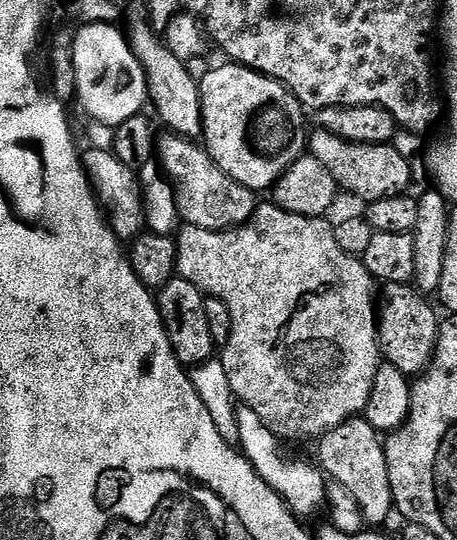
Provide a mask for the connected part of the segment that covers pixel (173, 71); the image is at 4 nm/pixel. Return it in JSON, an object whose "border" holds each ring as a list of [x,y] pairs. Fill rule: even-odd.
{"border":[[[138,16],[125,30],[128,45],[135,53],[138,69],[147,77],[147,96],[150,105],[155,105],[161,121],[167,125],[170,133],[180,138],[199,140],[203,137],[203,117],[201,116],[201,100],[199,99],[199,83],[189,76],[187,63],[177,60],[173,52],[169,52],[164,39],[152,30],[146,17]]]}

